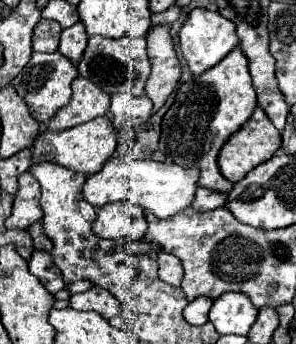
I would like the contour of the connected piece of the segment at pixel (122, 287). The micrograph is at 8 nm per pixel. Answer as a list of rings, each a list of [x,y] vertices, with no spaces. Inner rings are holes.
[[[34,162],[30,172],[36,176],[42,188],[42,210],[44,210],[44,232],[54,242],[54,262],[60,268],[64,282],[76,282],[82,278],[92,280],[96,286],[110,290],[120,302],[126,302],[126,290],[138,276],[130,268],[132,254],[120,250],[112,240],[92,236],[92,222],[96,218],[96,208],[82,200],[82,184],[86,184],[86,174],[60,168],[54,162]]]

